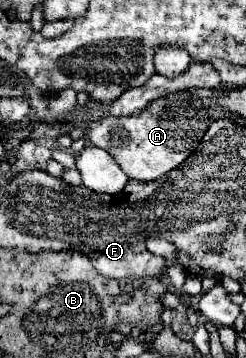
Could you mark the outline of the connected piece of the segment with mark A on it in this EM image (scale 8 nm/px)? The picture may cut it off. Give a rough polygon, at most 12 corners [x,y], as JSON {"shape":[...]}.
{"shape":[[193,93],[89,123],[129,179],[155,181],[209,123]]}

